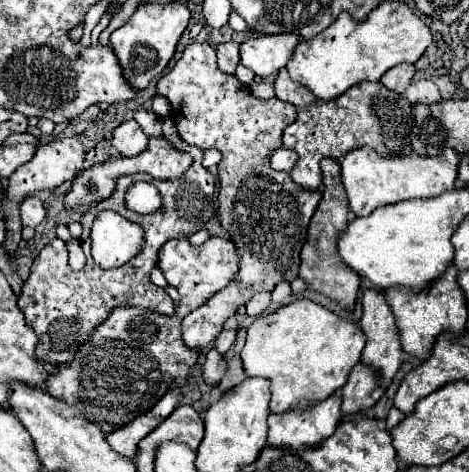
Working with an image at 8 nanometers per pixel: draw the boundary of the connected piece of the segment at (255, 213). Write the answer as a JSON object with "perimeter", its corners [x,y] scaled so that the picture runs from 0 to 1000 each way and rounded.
{"perimeter":[[[412,89],[390,106],[390,119],[377,127],[369,148],[339,165],[335,195],[352,203],[365,220],[360,250],[373,254],[377,280],[386,297],[394,297],[407,309],[424,314],[463,314],[475,326],[475,339],[467,343],[467,462],[480,487],[488,492],[493,508],[501,513],[505,530],[514,534],[514,568],[501,593],[488,597],[475,614],[467,614],[441,644],[424,648],[420,657],[403,661],[390,674],[390,725],[420,742],[424,750],[463,720],[463,712],[475,699],[475,686],[488,669],[505,661],[505,653],[527,640],[544,619],[582,614],[591,597],[599,593],[625,593],[638,576],[638,534],[650,517],[655,479],[659,466],[684,424],[684,403],[650,403],[633,394],[612,364],[586,364],[574,352],[578,326],[599,314],[599,284],[603,271],[629,258],[629,229],[612,216],[599,216],[595,208],[578,212],[552,212],[535,199],[518,174],[510,174],[501,161],[480,157],[463,140],[458,102],[446,89]]]}

